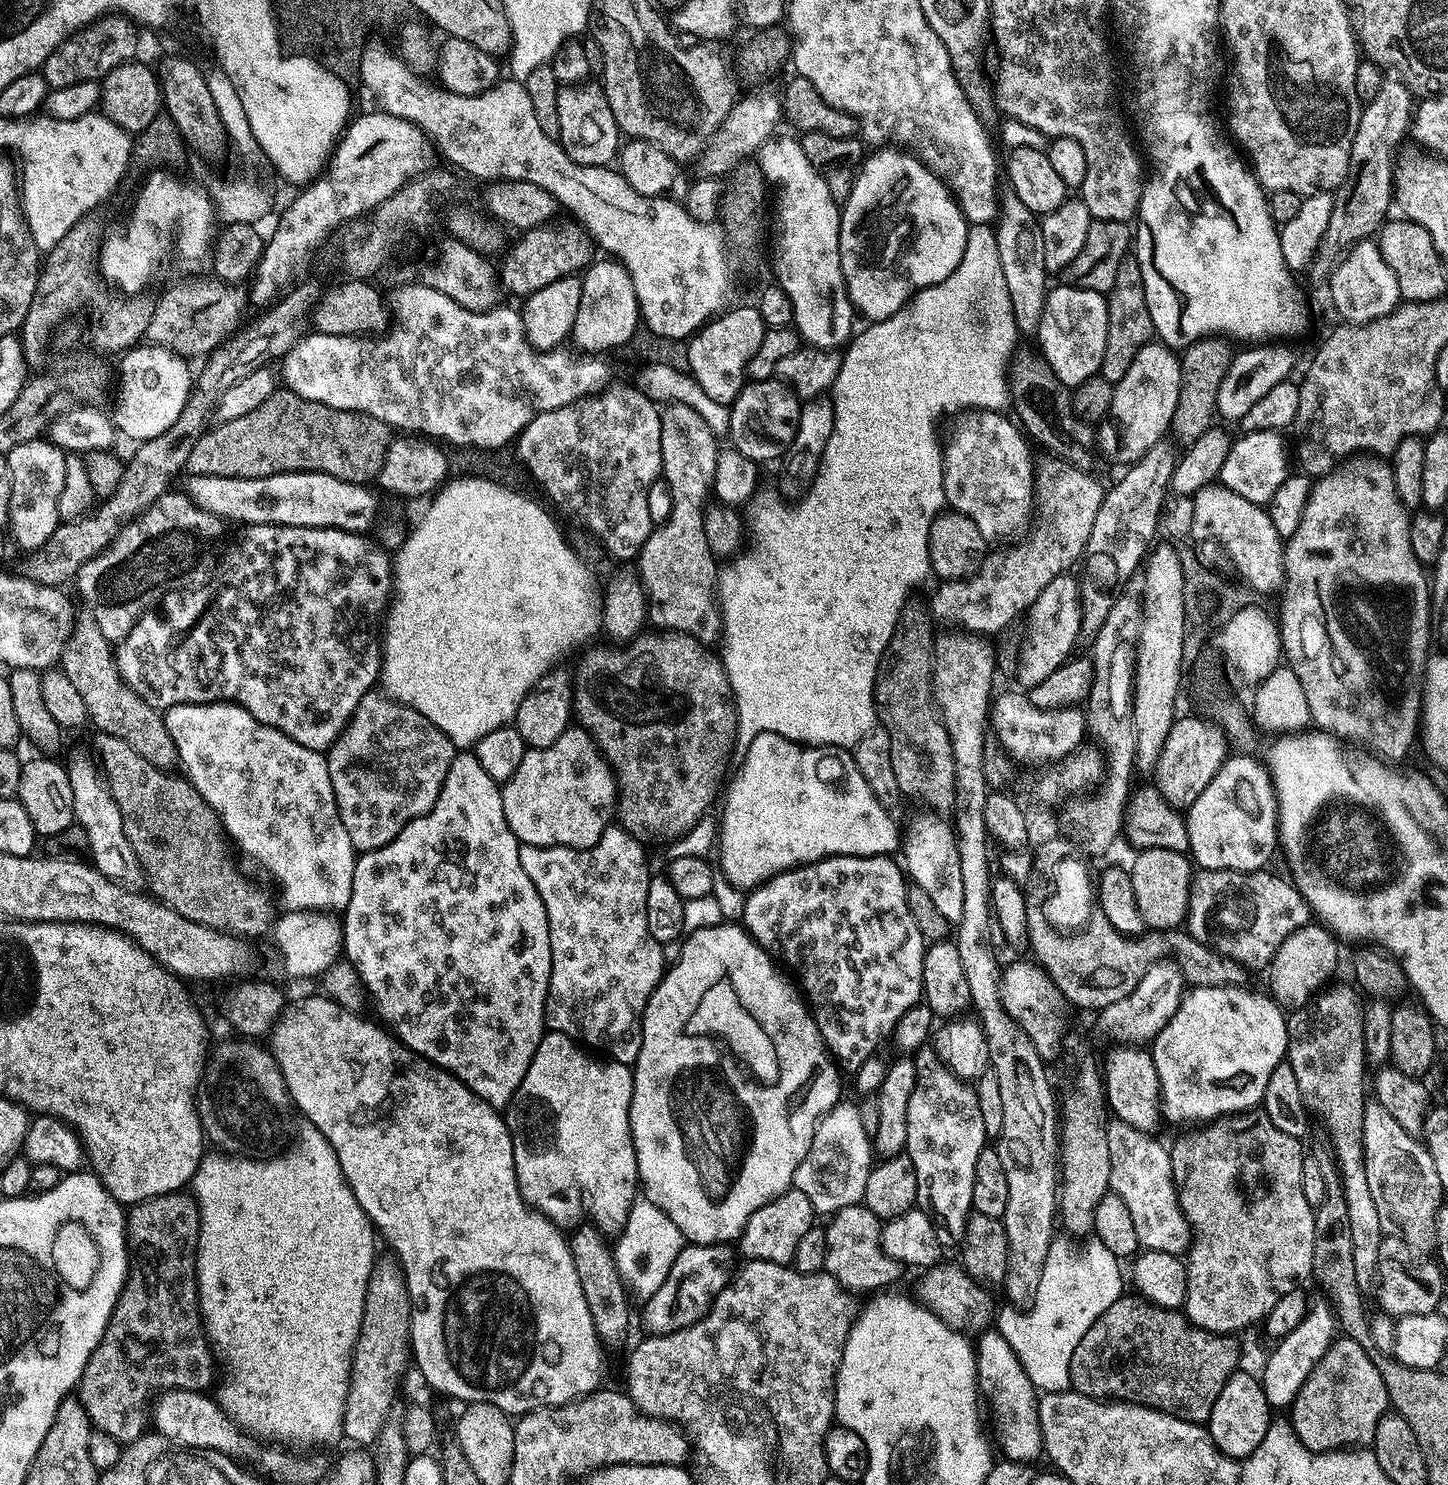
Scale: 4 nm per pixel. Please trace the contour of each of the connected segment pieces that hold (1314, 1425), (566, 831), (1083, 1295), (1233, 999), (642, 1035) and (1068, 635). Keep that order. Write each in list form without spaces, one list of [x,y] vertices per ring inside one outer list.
[[[1338,1338],[1331,1341],[1321,1360],[1317,1361],[1290,1405],[1290,1423],[1296,1437],[1311,1452],[1334,1452],[1349,1446],[1368,1446],[1374,1438],[1378,1418],[1389,1411],[1386,1385],[1378,1372],[1376,1360],[1358,1342],[1342,1344]]]
[[[570,726],[566,729],[566,731],[564,731],[564,733],[562,733],[560,738],[558,738],[558,740],[552,744],[552,746],[548,746],[544,749],[527,749],[527,752],[522,758],[522,762],[520,762],[520,766],[517,768],[517,772],[515,772],[512,777],[505,781],[505,784],[501,789],[503,794],[503,808],[504,814],[506,814],[506,820],[513,834],[515,834],[521,843],[528,845],[542,845],[546,847],[562,845],[576,849],[586,849],[592,845],[597,844],[598,838],[600,838],[605,829],[609,827],[611,821],[609,818],[613,817],[617,801],[617,790],[614,774],[606,774],[607,770],[600,768],[600,764],[596,764],[596,766],[598,766],[596,770],[594,770],[594,768],[588,768],[588,764],[586,764],[586,748],[590,750],[590,747],[592,747],[594,744],[595,741],[583,728],[579,726]]]
[[[1066,1234],[1057,1235],[1049,1244],[1037,1293],[1029,1307],[1030,1312],[1024,1314],[1019,1307],[1015,1307],[1012,1312],[997,1313],[996,1329],[999,1333],[1006,1332],[1005,1336],[1012,1340],[1009,1345],[1011,1350],[1020,1352],[1018,1359],[1024,1358],[1021,1365],[1037,1391],[1062,1392],[1069,1389],[1069,1364],[1075,1347],[1096,1319],[1123,1295],[1120,1266],[1120,1260],[1098,1237],[1092,1236],[1078,1241]]]
[[[1198,988],[1183,993],[1180,1005],[1161,1032],[1151,1041],[1150,1051],[1160,1079],[1162,1116],[1172,1124],[1187,1120],[1209,1122],[1234,1112],[1255,1109],[1266,1094],[1266,1082],[1278,1065],[1285,1063],[1288,1046],[1288,1017],[1271,995],[1247,992],[1244,988]]]
[[[723,922],[689,932],[683,937],[676,964],[665,971],[664,977],[648,997],[638,1028],[638,1049],[632,1068],[633,1096],[629,1118],[643,1195],[666,1213],[678,1226],[685,1241],[693,1245],[724,1246],[727,1240],[739,1239],[750,1214],[793,1187],[795,1171],[810,1150],[817,1124],[825,1113],[837,1105],[840,1098],[841,1071],[824,1046],[822,1034],[801,989],[791,979],[788,981],[776,969],[777,961],[739,923],[736,924]]]
[[[1063,574],[1054,576],[1053,580],[1056,584],[1051,581],[1052,588],[1046,586],[1048,592],[1042,590],[1037,600],[1026,611],[1029,636],[1025,638],[1024,645],[1020,648],[1020,665],[1014,668],[1016,680],[1024,676],[1024,680],[1019,683],[1019,687],[1024,690],[1038,686],[1036,680],[1046,682],[1044,672],[1054,674],[1054,670],[1065,664],[1060,656],[1067,661],[1073,655],[1074,650],[1069,648],[1068,644],[1074,648],[1078,644],[1078,640],[1072,636],[1072,583],[1077,577]]]

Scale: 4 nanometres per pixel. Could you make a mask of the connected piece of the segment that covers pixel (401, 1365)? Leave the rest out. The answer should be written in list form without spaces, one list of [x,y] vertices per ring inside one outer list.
[[[388,1260],[372,1265],[372,1273],[366,1286],[360,1334],[353,1352],[352,1378],[344,1404],[343,1435],[345,1439],[358,1443],[355,1444],[358,1446],[374,1444],[392,1402],[398,1398],[398,1386],[406,1364],[410,1362],[410,1300],[407,1287],[400,1284],[397,1267],[394,1264],[393,1266]]]

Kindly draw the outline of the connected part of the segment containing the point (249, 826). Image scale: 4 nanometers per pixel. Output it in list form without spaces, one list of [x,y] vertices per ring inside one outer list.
[[[175,704],[173,707],[165,709],[163,713],[166,729],[170,732],[171,738],[174,740],[174,746],[177,747],[177,754],[179,756],[179,763],[183,766],[183,775],[189,780],[195,789],[202,794],[202,798],[217,814],[219,814],[220,822],[225,828],[225,833],[231,838],[231,841],[240,846],[241,850],[252,856],[258,863],[262,864],[281,884],[282,898],[286,905],[287,911],[298,910],[331,910],[334,912],[345,911],[351,898],[351,888],[353,884],[354,868],[348,871],[348,876],[336,876],[334,872],[334,880],[328,880],[326,871],[328,871],[328,864],[320,864],[318,856],[312,854],[314,848],[314,838],[312,838],[312,830],[310,830],[310,823],[308,823],[304,813],[310,813],[310,807],[316,808],[320,804],[322,798],[330,800],[330,791],[333,790],[332,782],[329,774],[328,760],[320,760],[318,758],[318,751],[313,754],[306,752],[304,747],[302,750],[296,748],[296,742],[290,739],[286,733],[282,733],[279,729],[270,725],[264,725],[258,721],[247,711],[246,708],[238,707],[237,704]]]

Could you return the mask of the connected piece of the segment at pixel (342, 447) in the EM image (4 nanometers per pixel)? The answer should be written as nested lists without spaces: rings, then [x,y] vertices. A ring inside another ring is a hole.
[[[285,386],[277,387],[280,396],[273,392],[266,398],[268,404],[251,410],[252,416],[243,415],[244,420],[234,418],[236,424],[230,421],[222,422],[208,430],[194,444],[190,456],[185,461],[183,471],[189,472],[192,478],[209,478],[220,472],[218,478],[250,479],[252,481],[267,481],[264,472],[270,478],[282,475],[284,472],[321,472],[334,475],[340,479],[348,476],[346,483],[367,485],[364,476],[375,481],[383,464],[386,462],[387,450],[394,439],[394,429],[386,422],[376,424],[378,418],[368,420],[369,415],[344,416],[346,410],[328,412],[330,406],[322,402],[304,404],[306,398],[292,393]]]

